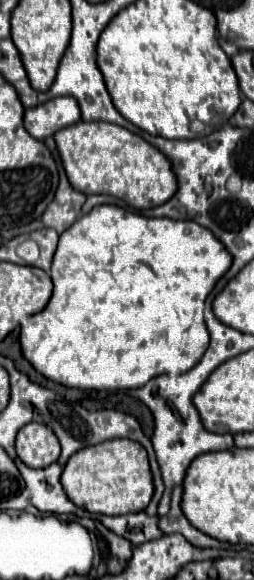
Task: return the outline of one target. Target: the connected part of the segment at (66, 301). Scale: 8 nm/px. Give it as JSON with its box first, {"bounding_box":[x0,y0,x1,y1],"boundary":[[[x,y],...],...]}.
{"bounding_box":[19,205,231,389],"boundary":[[[97,205],[87,215],[79,217],[67,233],[59,235],[59,245],[53,255],[51,263],[51,279],[53,279],[53,295],[47,303],[47,307],[35,315],[27,315],[21,319],[21,333],[19,343],[23,357],[47,379],[53,379],[65,387],[75,389],[135,389],[145,385],[149,379],[157,375],[179,375],[187,369],[191,369],[205,353],[209,345],[209,333],[205,327],[203,307],[205,299],[219,281],[219,277],[231,267],[231,255],[227,249],[223,249],[223,243],[215,239],[215,235],[209,229],[203,229],[197,223],[189,221],[175,221],[175,219],[149,219],[137,213],[131,213],[127,209],[121,209],[117,205]]]}

